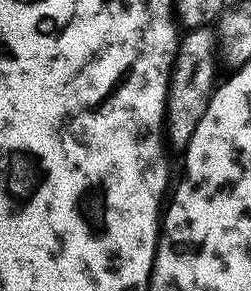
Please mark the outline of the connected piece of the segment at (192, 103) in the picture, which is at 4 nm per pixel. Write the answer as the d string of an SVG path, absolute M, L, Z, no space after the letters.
M211 27L193 28L188 37L181 39L176 46L176 57L172 63L172 73L168 75L168 101L164 103L164 122L166 125L166 144L177 154L187 149L190 138L194 138L194 130L198 122L202 122L202 114L208 112L208 102L214 91L214 68L218 65L216 51L218 36Z

